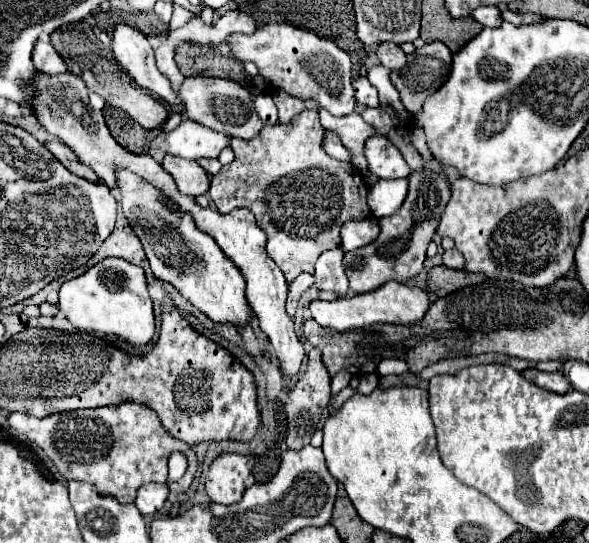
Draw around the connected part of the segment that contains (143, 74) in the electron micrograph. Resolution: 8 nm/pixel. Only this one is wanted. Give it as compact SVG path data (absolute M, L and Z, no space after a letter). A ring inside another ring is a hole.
M124 23L116 25L112 37L112 51L118 65L134 79L138 87L144 87L164 99L174 113L182 113L182 105L172 91L168 77L162 75L156 67L154 49L138 29Z

